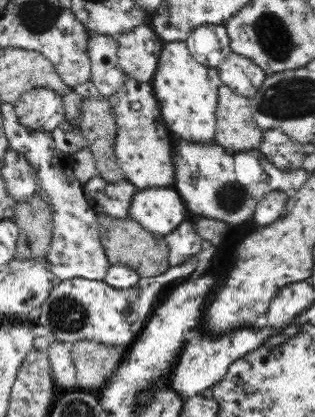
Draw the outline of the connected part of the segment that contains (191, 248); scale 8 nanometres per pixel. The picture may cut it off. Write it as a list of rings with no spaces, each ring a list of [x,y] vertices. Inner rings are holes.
[[[192,218],[182,221],[177,228],[165,236],[168,246],[168,264],[180,266],[200,251],[203,239],[195,230]]]

